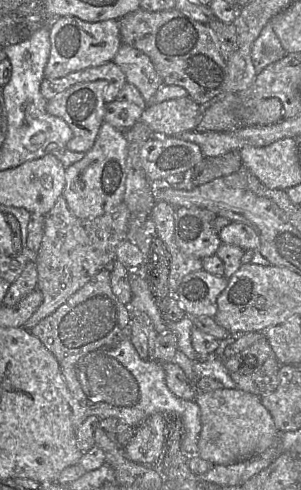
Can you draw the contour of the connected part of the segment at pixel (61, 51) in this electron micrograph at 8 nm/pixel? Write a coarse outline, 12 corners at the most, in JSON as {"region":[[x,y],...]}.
{"region":[[55,18],[44,78],[113,61],[118,20]]}

